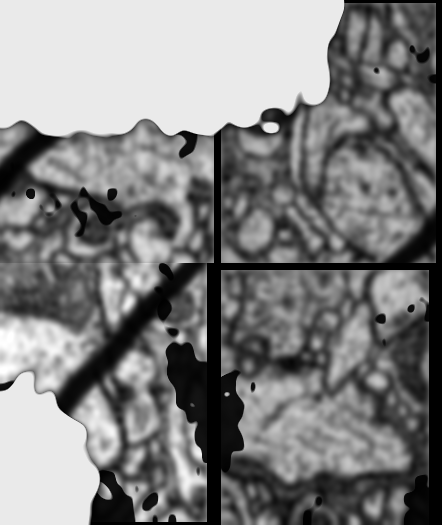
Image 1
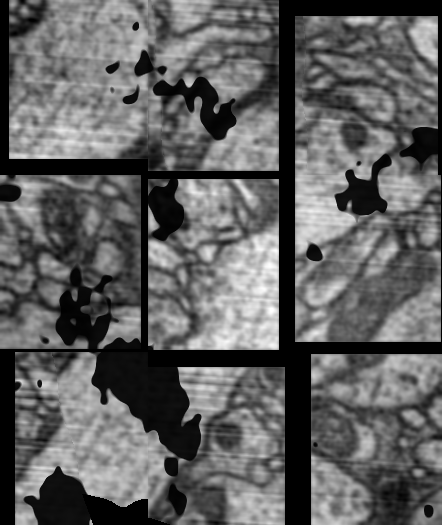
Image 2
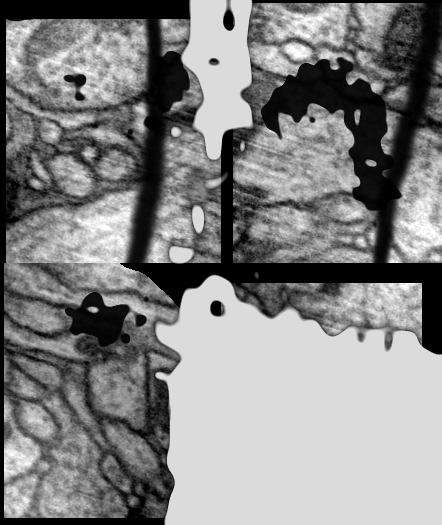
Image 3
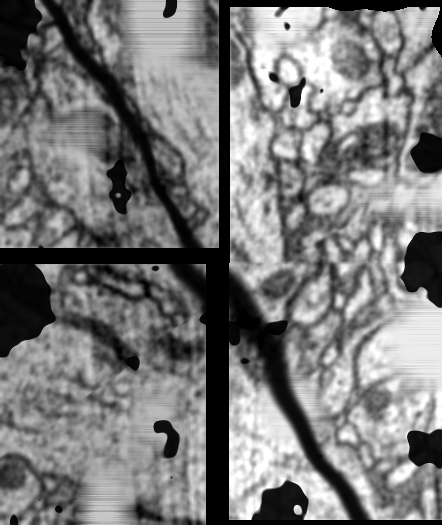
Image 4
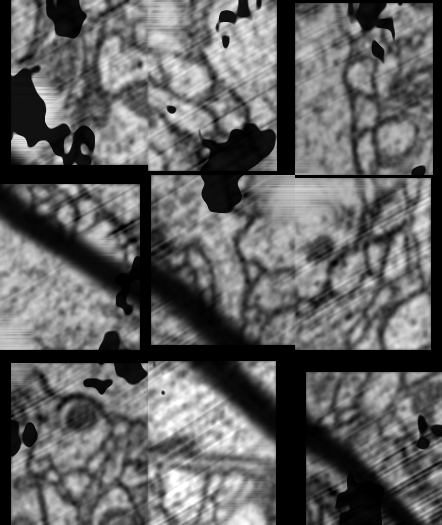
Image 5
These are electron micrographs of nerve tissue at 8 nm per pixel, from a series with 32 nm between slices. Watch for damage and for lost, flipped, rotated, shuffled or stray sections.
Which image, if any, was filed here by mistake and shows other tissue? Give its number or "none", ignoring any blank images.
none

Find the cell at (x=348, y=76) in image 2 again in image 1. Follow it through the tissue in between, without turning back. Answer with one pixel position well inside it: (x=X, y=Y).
(x=134, y=368)

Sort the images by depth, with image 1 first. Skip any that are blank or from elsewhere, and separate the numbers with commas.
1, 3, 5, 4, 2

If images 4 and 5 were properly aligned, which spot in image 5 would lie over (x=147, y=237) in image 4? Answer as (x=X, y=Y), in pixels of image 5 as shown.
(x=193, y=210)

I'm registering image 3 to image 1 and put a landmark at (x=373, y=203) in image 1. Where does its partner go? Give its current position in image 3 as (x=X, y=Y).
(x=100, y=60)

